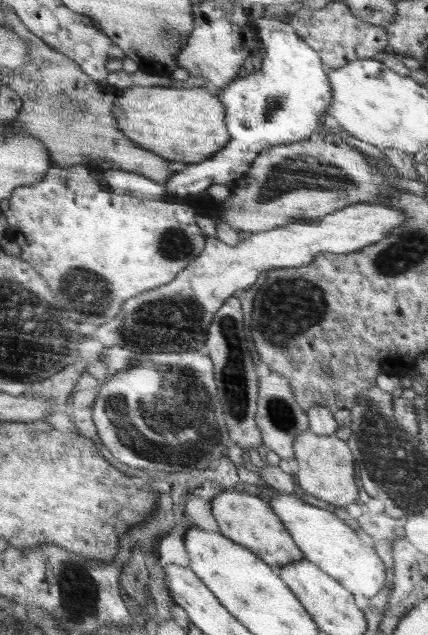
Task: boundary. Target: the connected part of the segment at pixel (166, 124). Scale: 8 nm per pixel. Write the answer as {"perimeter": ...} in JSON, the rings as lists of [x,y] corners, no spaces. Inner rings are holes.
{"perimeter":[[[132,86],[117,96],[117,106],[113,107],[117,128],[130,140],[148,151],[158,153],[169,161],[198,163],[209,159],[222,150],[232,138],[226,120],[226,108],[221,97],[204,87],[177,88],[160,86]]]}

